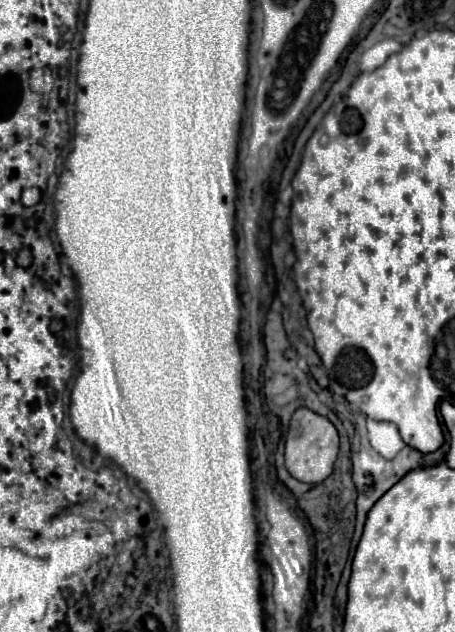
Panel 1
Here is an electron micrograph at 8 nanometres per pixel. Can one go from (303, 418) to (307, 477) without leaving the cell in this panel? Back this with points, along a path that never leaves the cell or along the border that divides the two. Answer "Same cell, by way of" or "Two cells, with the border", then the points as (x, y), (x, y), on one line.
Same cell, by way of (303, 468)

